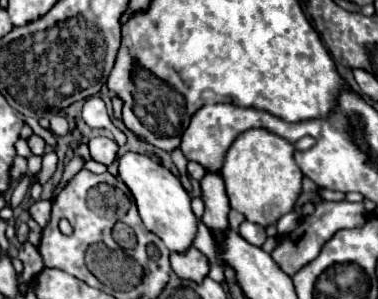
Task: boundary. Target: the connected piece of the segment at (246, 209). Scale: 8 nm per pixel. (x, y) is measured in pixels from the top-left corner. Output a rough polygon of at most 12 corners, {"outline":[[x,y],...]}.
{"outline":[[241,133],[221,171],[231,209],[263,227],[293,211],[295,147]]}

